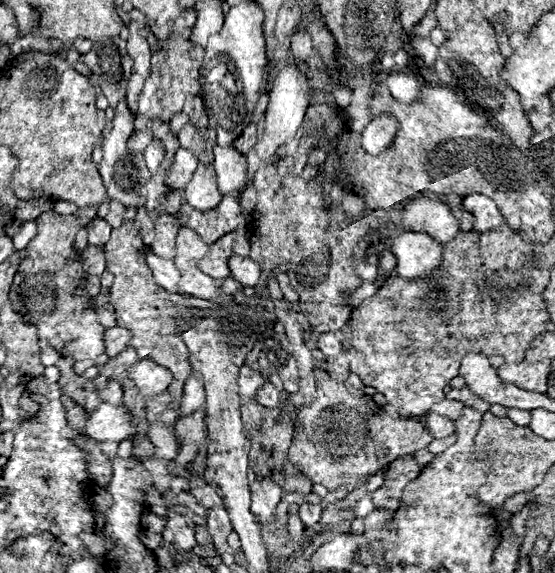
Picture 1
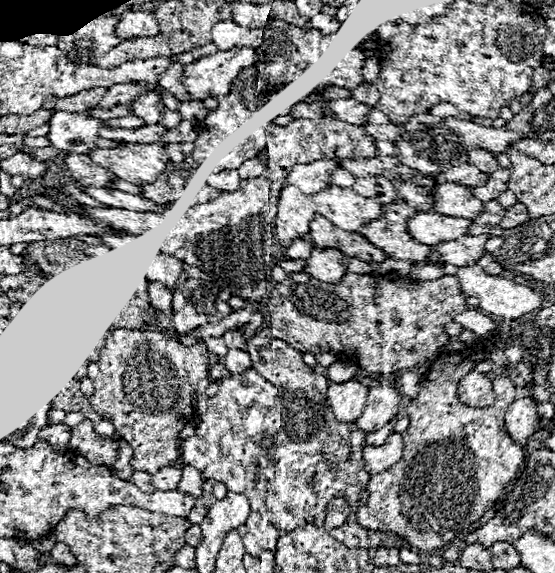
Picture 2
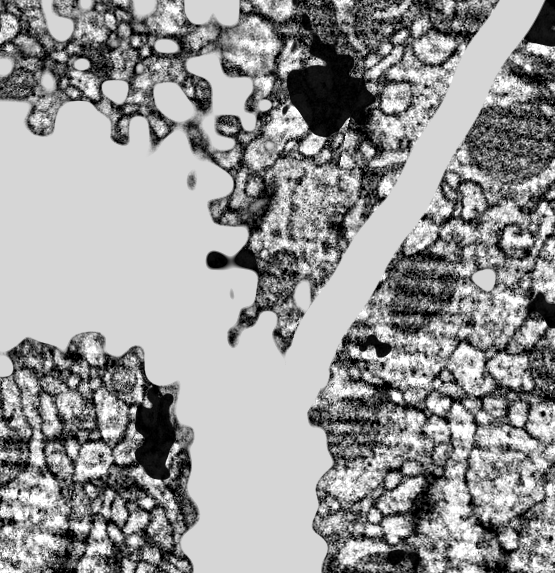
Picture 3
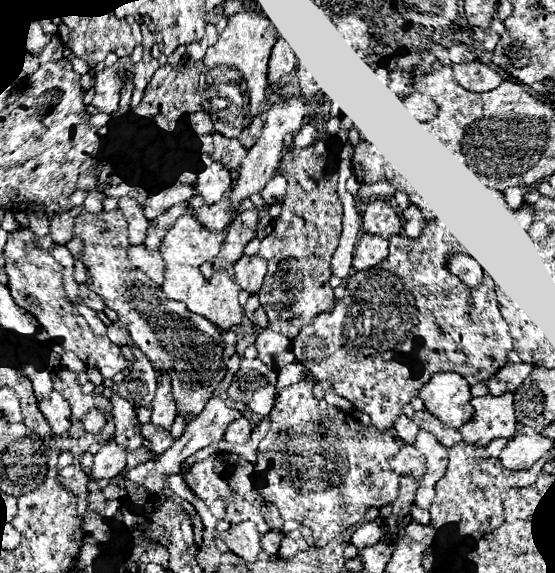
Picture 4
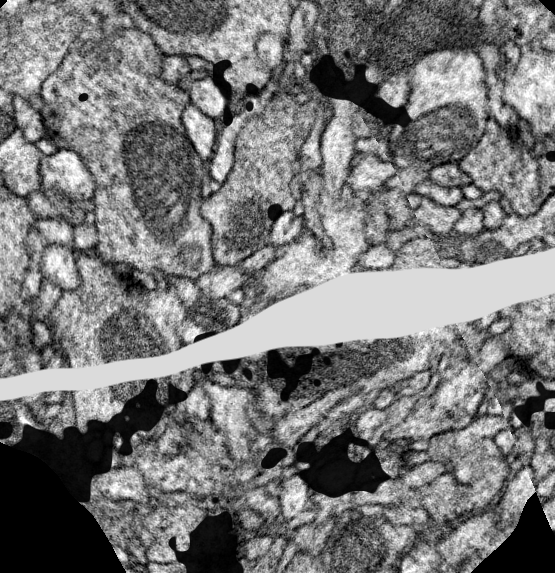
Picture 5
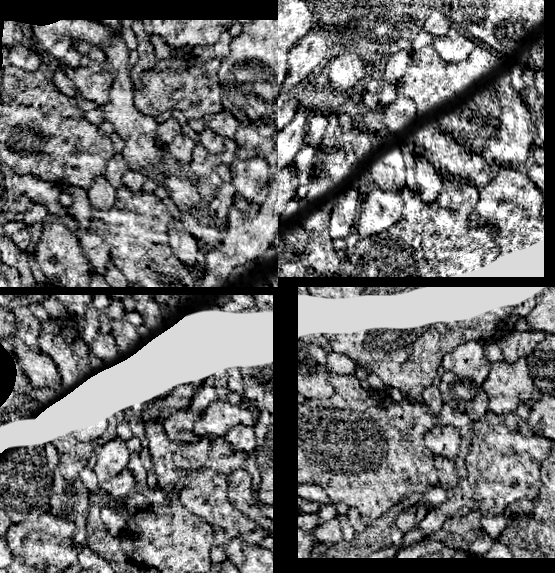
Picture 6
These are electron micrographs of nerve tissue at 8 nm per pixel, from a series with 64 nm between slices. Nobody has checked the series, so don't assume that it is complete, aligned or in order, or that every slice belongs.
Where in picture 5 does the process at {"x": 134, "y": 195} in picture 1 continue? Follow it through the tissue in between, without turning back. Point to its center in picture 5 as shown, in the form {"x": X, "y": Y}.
{"x": 490, "y": 248}

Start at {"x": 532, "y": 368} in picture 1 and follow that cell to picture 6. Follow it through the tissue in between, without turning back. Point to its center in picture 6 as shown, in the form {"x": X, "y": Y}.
{"x": 507, "y": 383}

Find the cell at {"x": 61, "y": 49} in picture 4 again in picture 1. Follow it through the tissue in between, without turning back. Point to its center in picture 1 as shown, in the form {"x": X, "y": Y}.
{"x": 22, "y": 11}

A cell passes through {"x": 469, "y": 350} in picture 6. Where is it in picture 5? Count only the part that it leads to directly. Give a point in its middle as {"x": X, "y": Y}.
{"x": 66, "y": 173}

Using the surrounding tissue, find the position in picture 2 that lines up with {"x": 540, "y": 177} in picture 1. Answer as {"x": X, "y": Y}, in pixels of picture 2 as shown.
{"x": 415, "y": 512}

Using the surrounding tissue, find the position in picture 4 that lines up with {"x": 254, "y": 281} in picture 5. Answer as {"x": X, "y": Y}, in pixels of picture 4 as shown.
{"x": 248, "y": 335}

